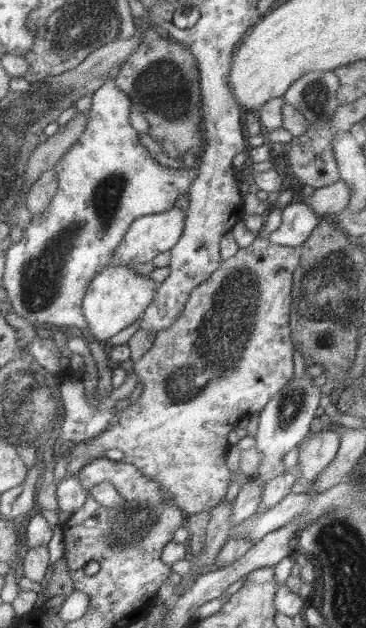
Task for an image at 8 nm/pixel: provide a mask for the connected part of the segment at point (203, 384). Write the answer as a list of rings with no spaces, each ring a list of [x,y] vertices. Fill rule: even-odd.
[[[261,236],[256,238],[246,247],[239,248],[233,256],[224,261],[220,261],[218,268],[204,280],[202,284],[192,289],[189,297],[186,299],[184,308],[180,311],[180,316],[167,326],[164,330],[159,330],[155,334],[152,346],[146,354],[143,354],[136,362],[133,362],[133,372],[138,380],[143,383],[143,391],[138,399],[120,410],[119,421],[111,427],[105,428],[95,437],[79,443],[74,443],[62,448],[68,460],[82,458],[85,456],[89,461],[104,456],[106,450],[116,448],[122,452],[121,461],[134,465],[136,470],[144,476],[148,476],[150,480],[154,480],[160,490],[166,490],[170,494],[170,498],[174,500],[174,504],[178,506],[185,516],[194,515],[200,512],[209,513],[209,511],[219,504],[225,496],[227,487],[231,484],[232,475],[229,473],[224,460],[230,444],[226,441],[226,434],[237,426],[240,419],[252,417],[259,413],[262,407],[268,402],[268,399],[279,392],[283,386],[293,377],[292,373],[292,352],[293,343],[289,329],[289,308],[292,303],[291,284],[294,269],[300,262],[301,254],[298,247],[282,246],[274,244]]]

